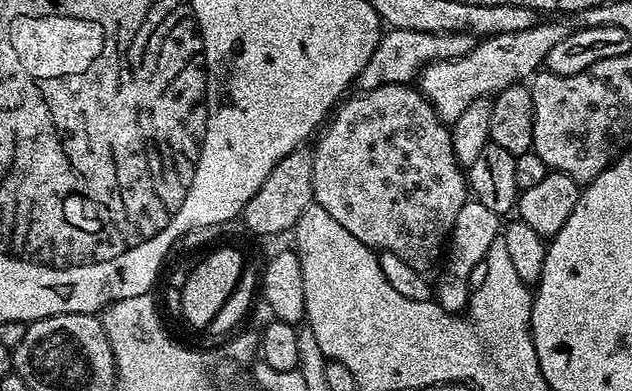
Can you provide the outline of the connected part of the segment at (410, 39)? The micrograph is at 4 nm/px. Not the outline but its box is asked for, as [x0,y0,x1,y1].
[358,29,473,92]

